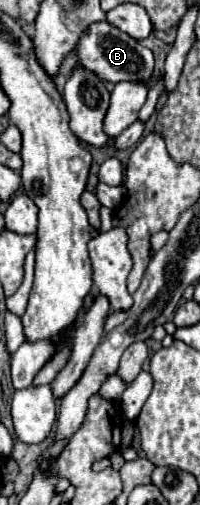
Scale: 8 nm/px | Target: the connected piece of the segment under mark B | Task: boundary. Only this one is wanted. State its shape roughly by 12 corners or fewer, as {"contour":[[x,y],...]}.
{"contour":[[97,21],[77,41],[77,63],[109,83],[149,83],[153,53]]}

